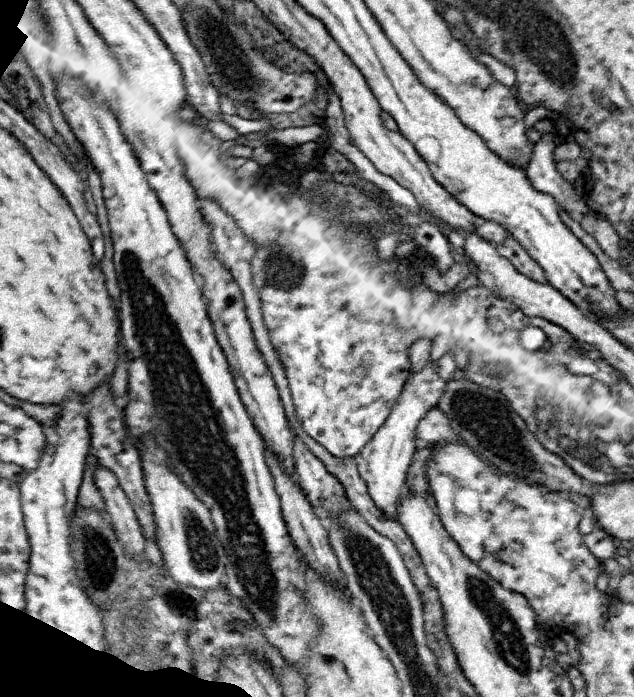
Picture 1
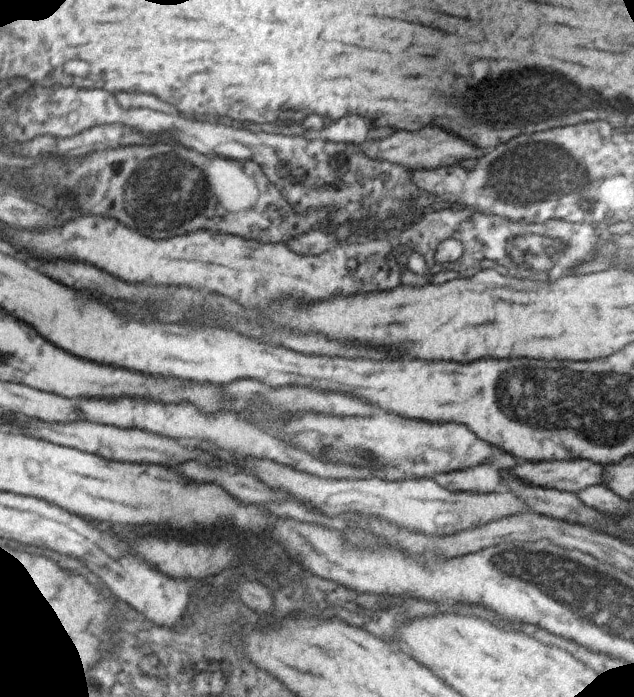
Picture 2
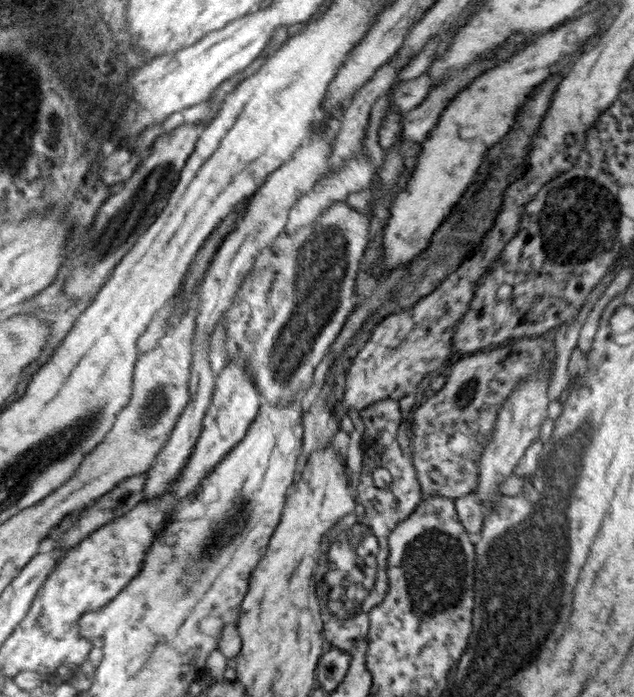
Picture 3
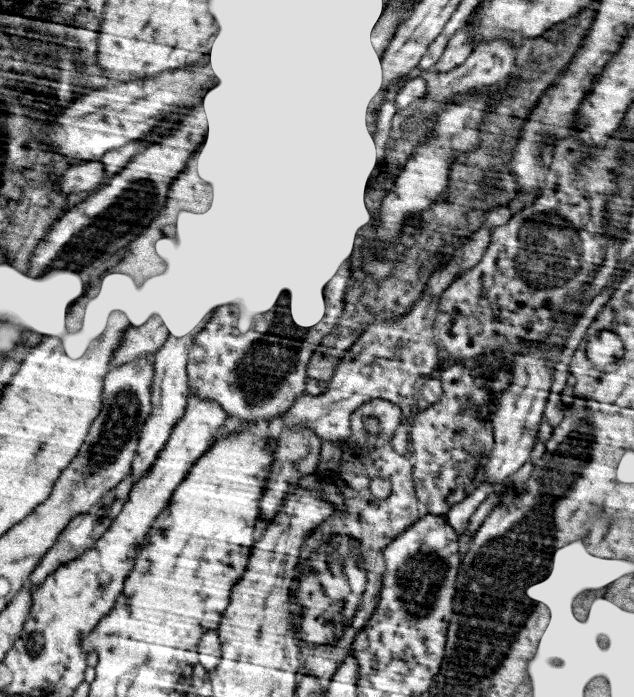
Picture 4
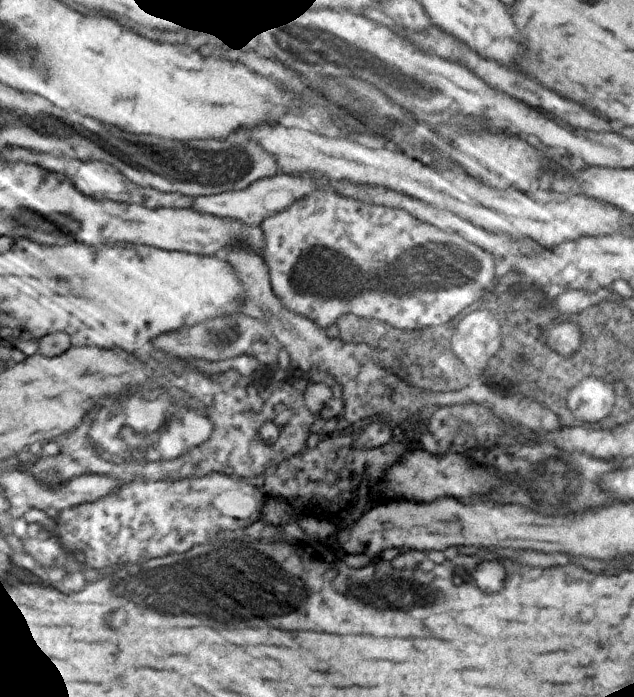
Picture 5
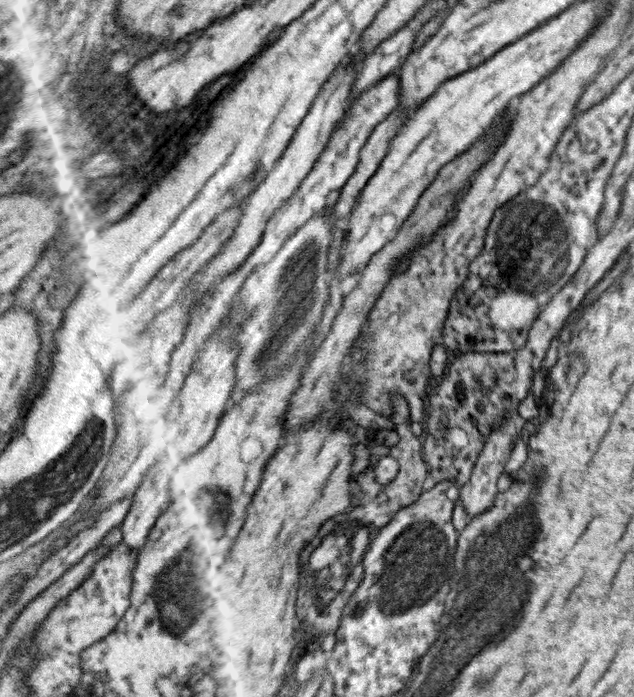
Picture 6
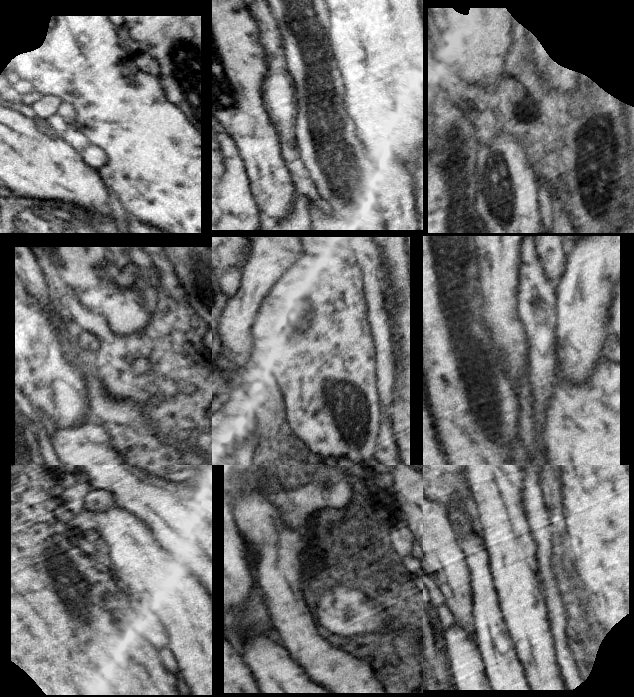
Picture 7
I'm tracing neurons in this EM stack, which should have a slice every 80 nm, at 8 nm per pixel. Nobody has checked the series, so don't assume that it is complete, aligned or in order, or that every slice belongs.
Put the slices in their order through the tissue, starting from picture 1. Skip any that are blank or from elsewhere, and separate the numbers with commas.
1, 7, 5, 4, 3, 6, 2

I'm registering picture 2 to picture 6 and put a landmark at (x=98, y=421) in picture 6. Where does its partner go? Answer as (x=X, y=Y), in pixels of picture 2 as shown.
(x=488, y=558)

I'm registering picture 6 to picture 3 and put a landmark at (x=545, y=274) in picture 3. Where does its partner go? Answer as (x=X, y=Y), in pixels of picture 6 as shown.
(x=503, y=294)

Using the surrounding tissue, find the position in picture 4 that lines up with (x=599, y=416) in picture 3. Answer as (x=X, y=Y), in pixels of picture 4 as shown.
(x=590, y=435)

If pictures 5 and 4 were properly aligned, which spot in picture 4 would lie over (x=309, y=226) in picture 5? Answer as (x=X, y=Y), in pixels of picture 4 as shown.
(x=211, y=364)

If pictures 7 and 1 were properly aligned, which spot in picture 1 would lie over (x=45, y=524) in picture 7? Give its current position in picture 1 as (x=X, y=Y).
(x=591, y=149)

